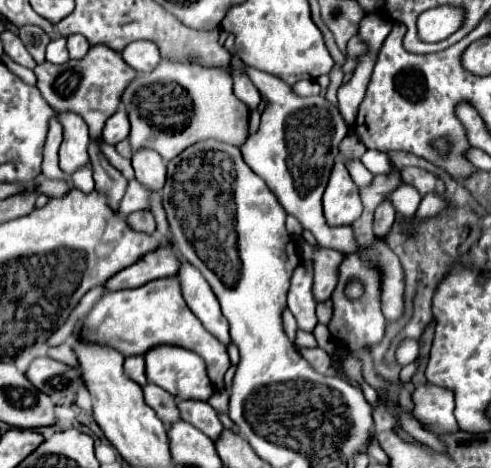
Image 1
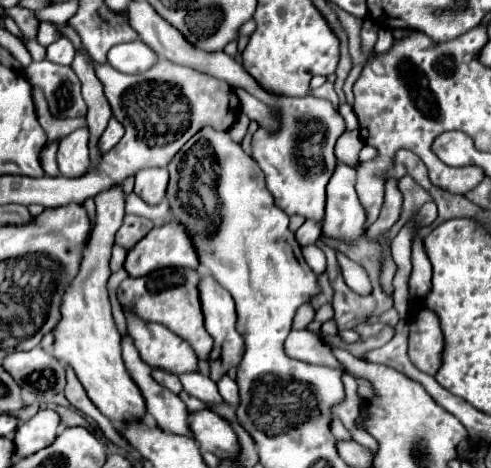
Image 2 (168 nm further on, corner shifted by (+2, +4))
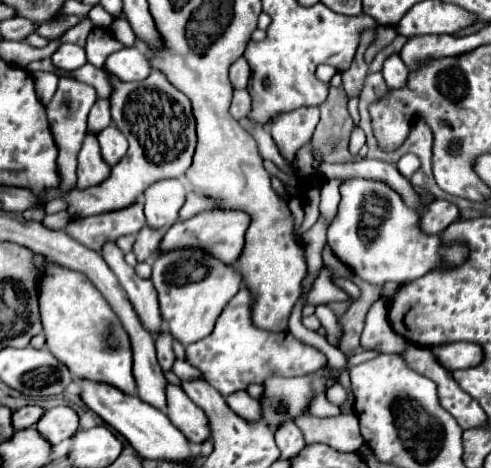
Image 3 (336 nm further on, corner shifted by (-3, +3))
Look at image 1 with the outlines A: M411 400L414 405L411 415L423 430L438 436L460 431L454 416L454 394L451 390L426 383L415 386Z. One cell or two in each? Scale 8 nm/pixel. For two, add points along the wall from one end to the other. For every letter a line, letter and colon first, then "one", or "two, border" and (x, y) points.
A: one

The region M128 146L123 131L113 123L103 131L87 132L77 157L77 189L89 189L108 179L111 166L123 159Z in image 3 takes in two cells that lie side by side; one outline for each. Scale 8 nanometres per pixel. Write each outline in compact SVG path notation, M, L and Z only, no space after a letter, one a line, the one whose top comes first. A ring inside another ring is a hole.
M111 123L103 131L96 133L97 141L100 146L102 159L108 165L115 165L126 155L128 149L128 140L126 140L123 131L119 131L115 124Z
M87 132L77 158L77 189L89 189L110 177L111 165L102 159L96 133Z

